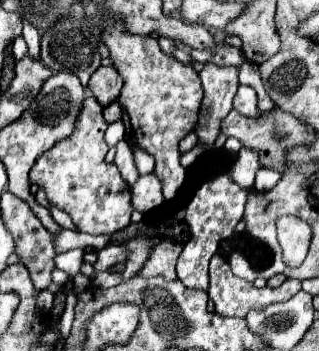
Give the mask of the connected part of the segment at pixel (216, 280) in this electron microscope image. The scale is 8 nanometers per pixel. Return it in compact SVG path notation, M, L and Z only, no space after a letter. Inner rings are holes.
M218 253L214 254L209 262L208 297L214 302L216 312L222 314L222 316L246 316L252 308L262 310L268 304L286 302L300 290L302 290L302 282L300 280L286 280L278 288L268 288L268 286L266 288L254 288L252 282L246 282L246 280L240 280L238 276L234 276L232 270L228 268L228 262Z

